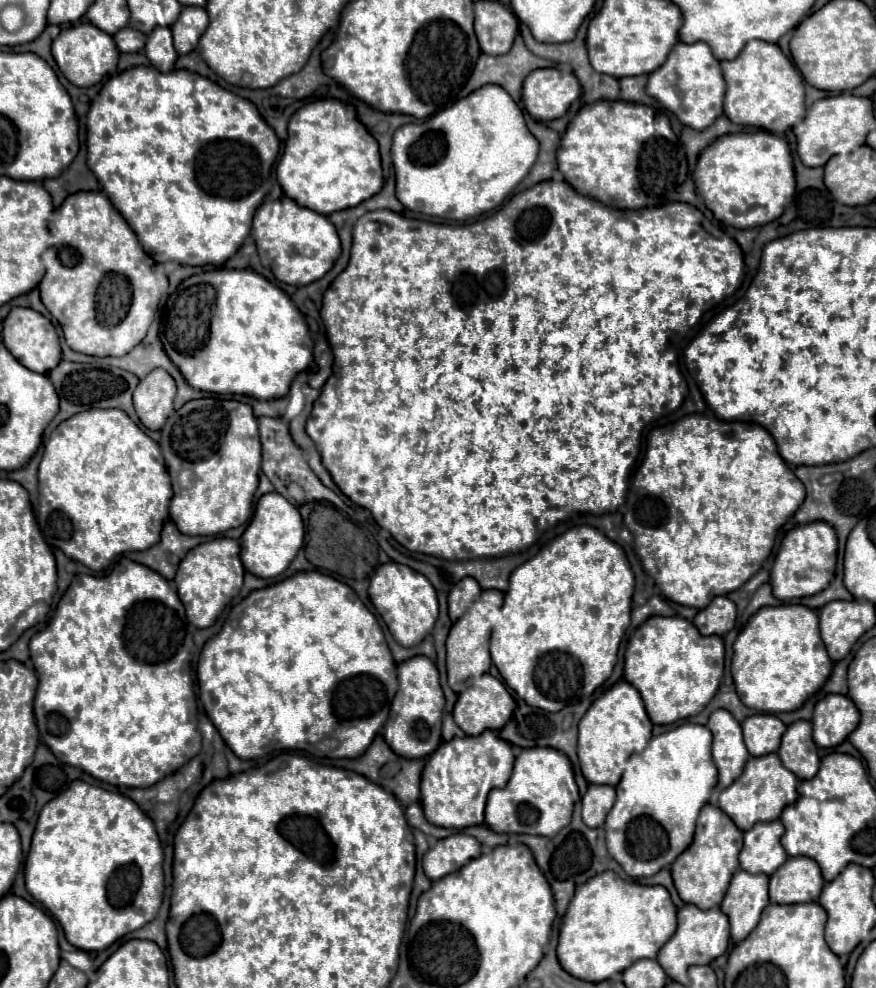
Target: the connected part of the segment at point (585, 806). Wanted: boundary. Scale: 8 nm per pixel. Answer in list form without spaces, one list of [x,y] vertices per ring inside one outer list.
[[[590,784],[588,792],[582,798],[582,820],[590,828],[604,826],[604,820],[614,806],[616,790],[612,786],[598,786]]]

